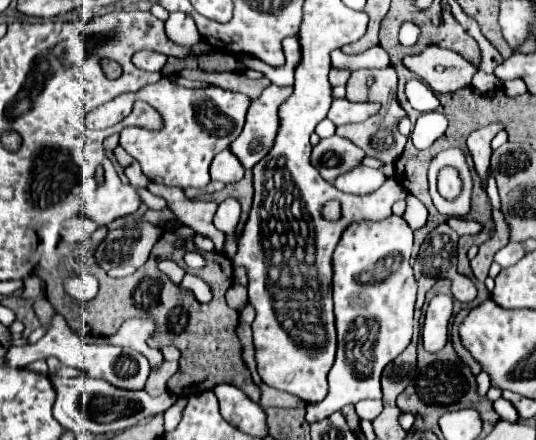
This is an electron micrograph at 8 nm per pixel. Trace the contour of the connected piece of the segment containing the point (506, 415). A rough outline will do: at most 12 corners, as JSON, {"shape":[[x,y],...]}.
{"shape":[[499,397],[495,401],[495,411],[501,419],[517,421],[519,413],[513,403]]}

